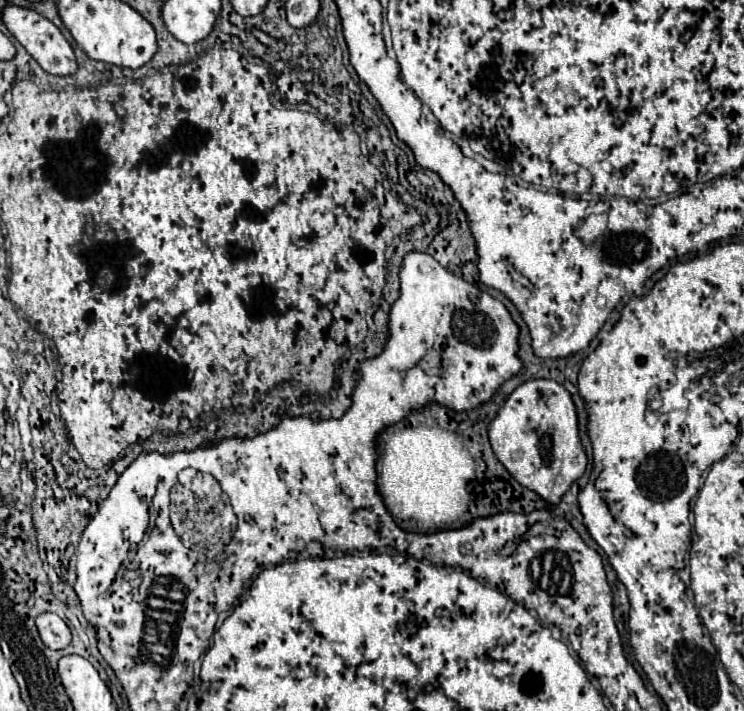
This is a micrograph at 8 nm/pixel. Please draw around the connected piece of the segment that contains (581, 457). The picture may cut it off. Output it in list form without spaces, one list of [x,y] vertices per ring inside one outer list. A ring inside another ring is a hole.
[[[530,381],[514,389],[490,427],[492,447],[498,461],[512,471],[512,477],[544,499],[560,499],[585,472],[587,455],[578,437],[578,417],[570,393],[556,381]]]

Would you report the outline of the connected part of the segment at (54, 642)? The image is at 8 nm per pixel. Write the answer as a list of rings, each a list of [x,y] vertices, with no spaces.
[[[42,613],[36,619],[36,625],[44,645],[48,645],[50,649],[64,649],[70,645],[70,629],[56,613]]]

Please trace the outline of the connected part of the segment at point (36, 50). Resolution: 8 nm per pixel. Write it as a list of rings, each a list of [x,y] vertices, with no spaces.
[[[6,5],[2,9],[2,21],[8,27],[8,31],[20,41],[20,45],[38,61],[38,65],[44,71],[48,71],[52,75],[72,75],[78,69],[74,51],[72,51],[70,43],[64,39],[64,35],[60,33],[60,29],[52,21],[48,21],[46,17],[36,13],[34,9],[18,7],[18,5]]]

